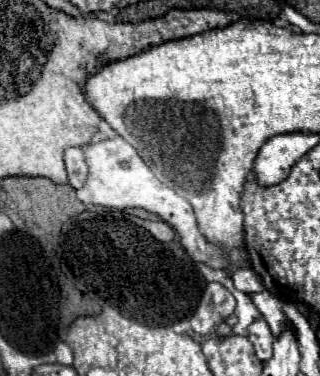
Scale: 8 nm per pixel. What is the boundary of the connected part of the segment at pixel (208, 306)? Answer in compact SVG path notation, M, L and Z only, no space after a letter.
M209 282L195 314L191 316L191 326L197 334L207 336L215 332L215 326L225 322L233 314L233 310L235 310L233 294L219 282Z

